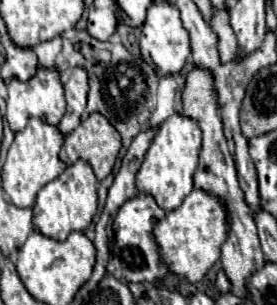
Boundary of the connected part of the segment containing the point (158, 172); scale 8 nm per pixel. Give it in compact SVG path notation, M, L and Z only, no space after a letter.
M173 114L161 124L157 136L149 146L149 152L137 174L135 182L137 190L143 194L151 194L163 210L175 210L183 202L183 198L193 190L193 172L199 162L199 150L201 150L199 126L183 114Z

